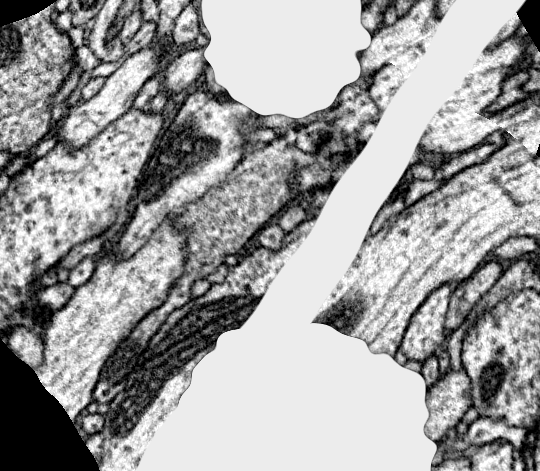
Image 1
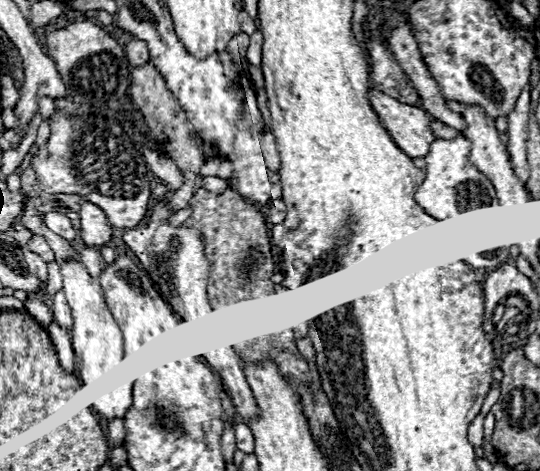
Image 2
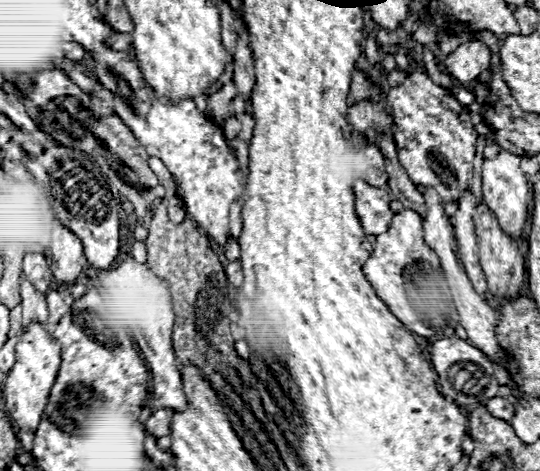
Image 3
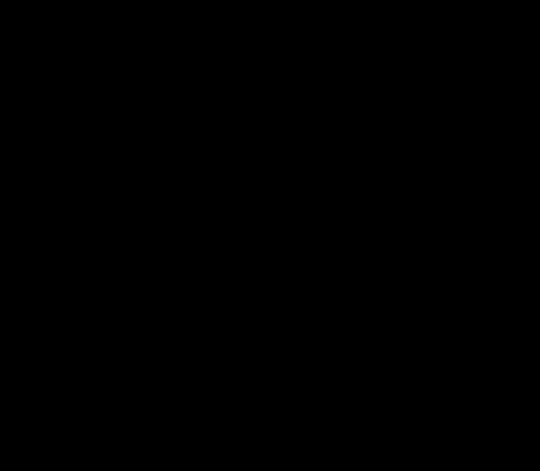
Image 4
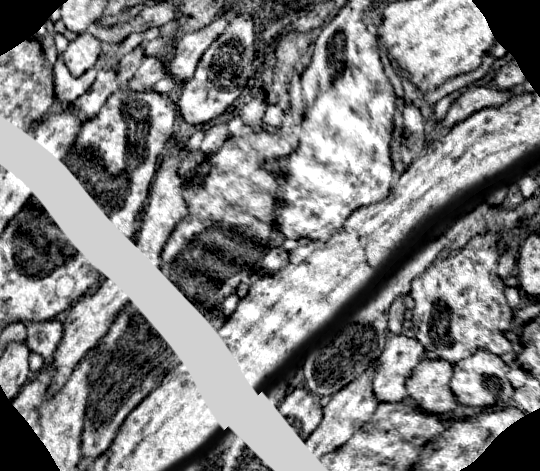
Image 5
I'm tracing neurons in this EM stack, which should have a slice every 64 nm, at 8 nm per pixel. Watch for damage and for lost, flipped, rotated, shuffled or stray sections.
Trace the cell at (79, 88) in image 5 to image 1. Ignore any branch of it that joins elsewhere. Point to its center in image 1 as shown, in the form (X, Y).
(94, 86)

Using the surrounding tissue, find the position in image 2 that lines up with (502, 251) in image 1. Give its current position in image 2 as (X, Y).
(356, 21)

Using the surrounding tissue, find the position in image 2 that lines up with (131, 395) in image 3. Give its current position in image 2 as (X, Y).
(214, 405)

